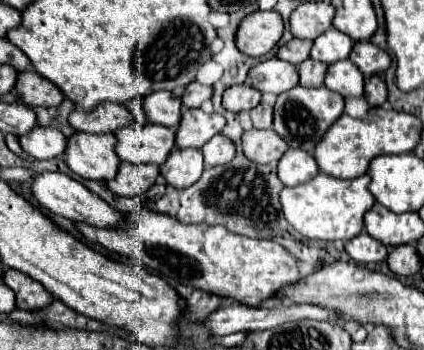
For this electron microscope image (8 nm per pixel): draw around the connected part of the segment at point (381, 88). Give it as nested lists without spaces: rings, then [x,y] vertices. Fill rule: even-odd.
[[[373,75],[365,81],[365,99],[371,107],[381,107],[387,101],[387,85],[381,75]]]

